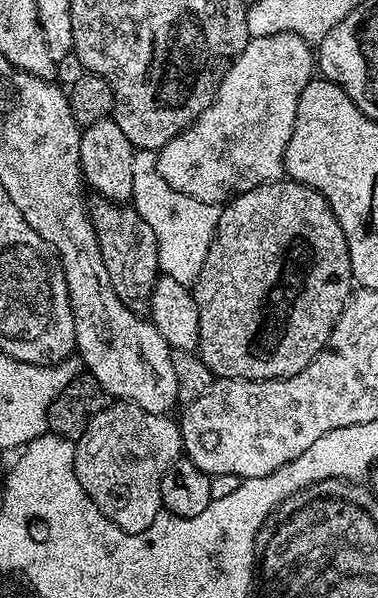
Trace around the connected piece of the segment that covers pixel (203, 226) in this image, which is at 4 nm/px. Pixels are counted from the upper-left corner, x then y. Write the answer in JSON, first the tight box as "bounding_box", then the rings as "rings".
{"bounding_box":[131,151,221,287],"rings":[[[152,151],[134,152],[131,204],[142,220],[152,222],[160,243],[160,273],[187,287],[195,285],[216,234],[221,206],[207,205],[205,201],[174,191],[156,169],[156,153]]]}

